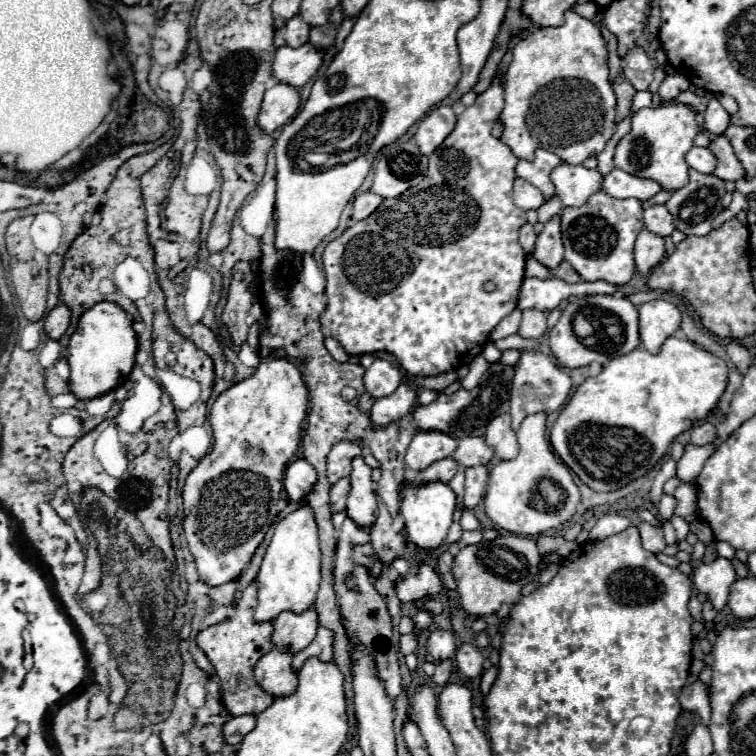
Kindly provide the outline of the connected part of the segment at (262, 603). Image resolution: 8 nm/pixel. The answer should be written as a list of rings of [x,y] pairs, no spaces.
[[[306,501],[298,507],[298,511],[290,513],[276,525],[256,581],[258,607],[254,611],[254,619],[260,623],[274,621],[282,611],[304,613],[306,609],[312,607],[320,585],[320,547],[316,521]]]

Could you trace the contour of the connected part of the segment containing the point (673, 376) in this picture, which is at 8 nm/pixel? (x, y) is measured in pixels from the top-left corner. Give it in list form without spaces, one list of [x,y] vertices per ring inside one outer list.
[[[668,337],[656,355],[638,347],[626,355],[610,359],[596,377],[588,377],[582,385],[578,385],[576,393],[550,429],[550,445],[558,459],[570,467],[584,485],[594,491],[616,491],[648,473],[668,453],[676,435],[704,419],[716,407],[726,389],[726,381],[726,363],[696,347],[692,341]]]

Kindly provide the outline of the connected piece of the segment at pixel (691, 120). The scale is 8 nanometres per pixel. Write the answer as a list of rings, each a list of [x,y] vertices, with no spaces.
[[[668,103],[662,107],[646,107],[634,113],[632,129],[616,145],[614,165],[626,173],[652,179],[660,183],[662,191],[676,191],[688,183],[688,165],[684,155],[694,145],[698,123],[694,111],[682,103]]]

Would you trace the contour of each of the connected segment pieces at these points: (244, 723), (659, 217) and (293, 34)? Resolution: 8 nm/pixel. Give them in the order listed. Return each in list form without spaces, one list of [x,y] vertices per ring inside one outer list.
[[[240,715],[240,717],[232,717],[230,721],[224,723],[222,733],[224,733],[224,741],[228,745],[238,745],[246,733],[250,733],[256,725],[256,717],[254,715]]]
[[[654,205],[644,211],[644,227],[660,237],[668,237],[674,231],[672,215],[664,205]]]
[[[294,15],[288,23],[286,23],[286,31],[284,31],[284,39],[290,47],[300,47],[308,41],[308,31],[310,25],[304,23],[298,15]]]

